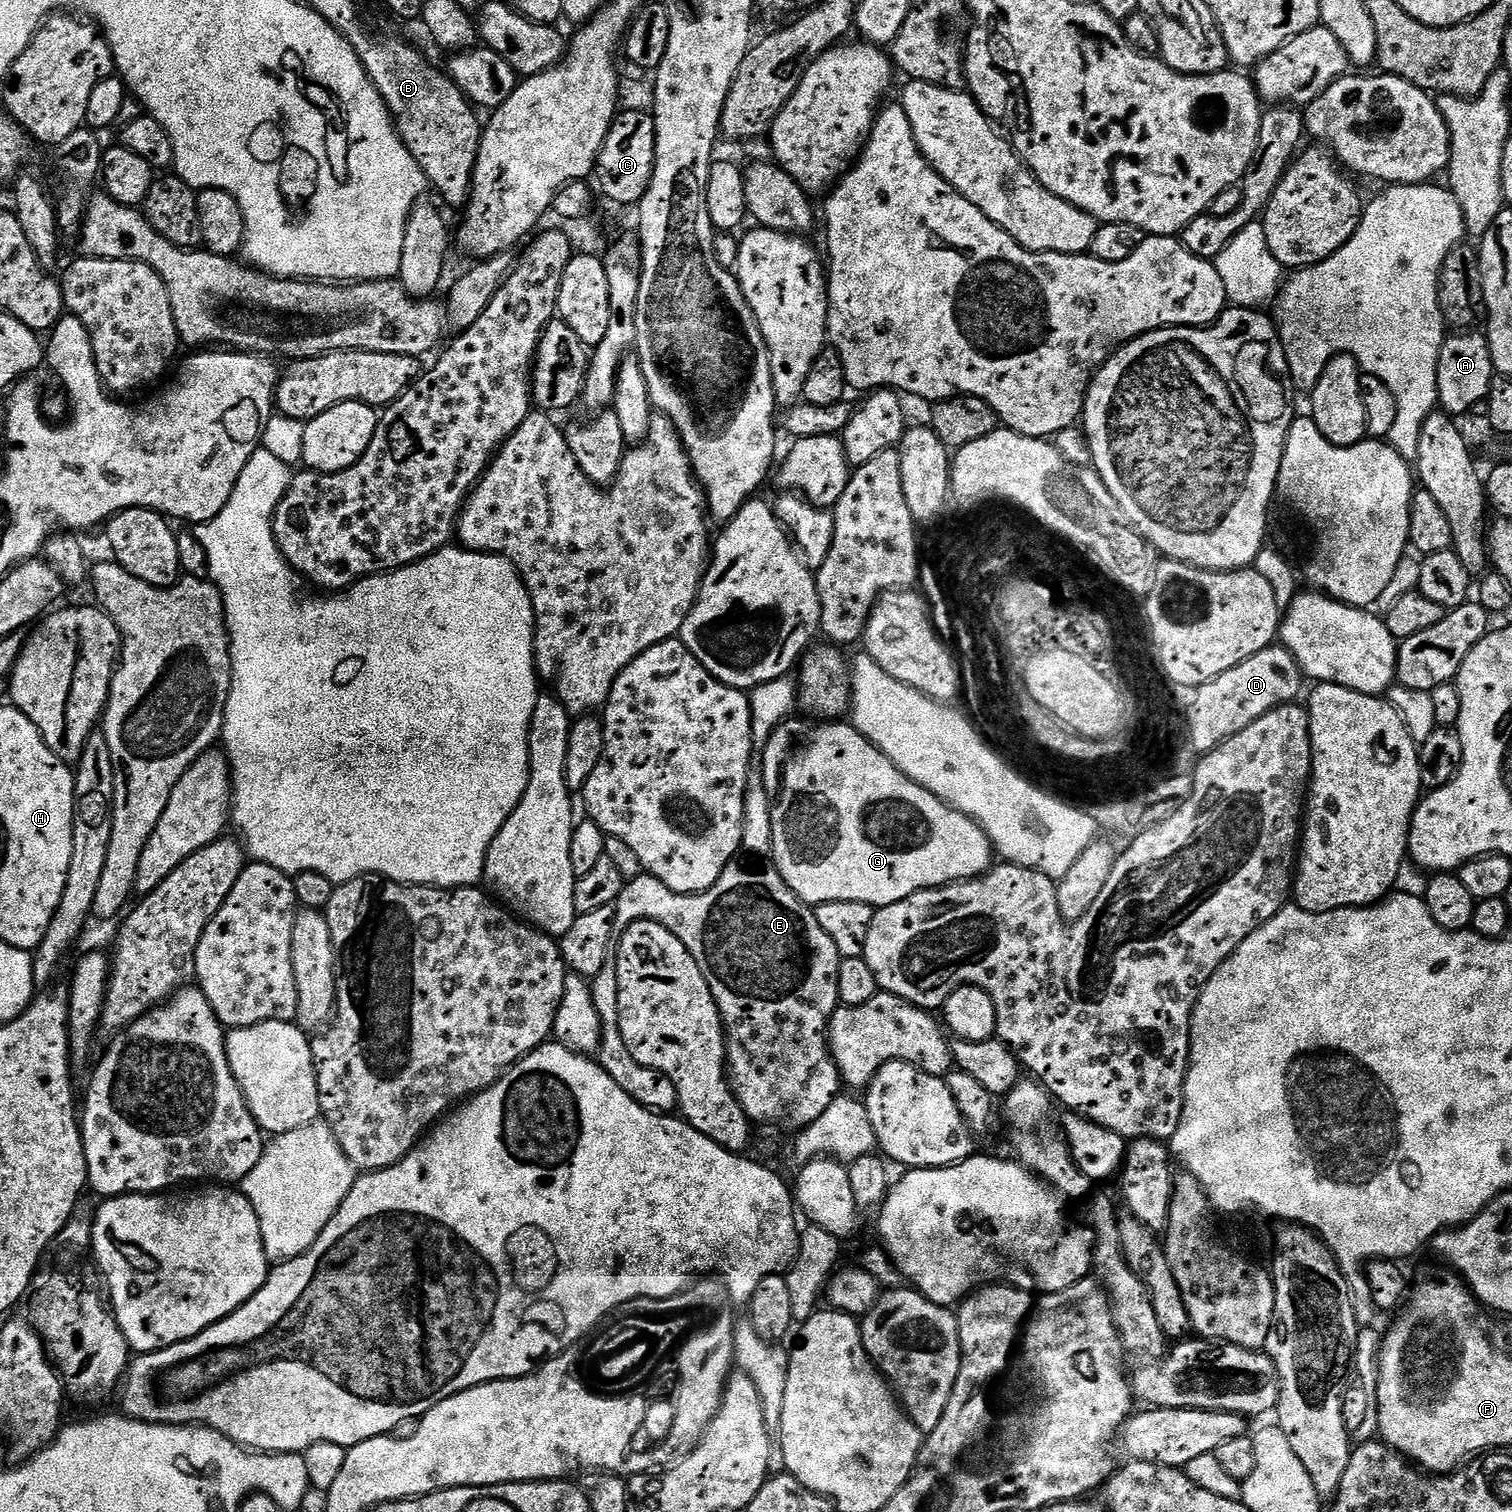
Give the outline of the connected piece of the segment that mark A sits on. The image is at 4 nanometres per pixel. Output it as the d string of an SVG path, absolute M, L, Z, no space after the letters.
M1460 330L1445 335L1438 354L1438 404L1447 415L1461 418L1488 399L1494 369L1487 335L1480 330Z

